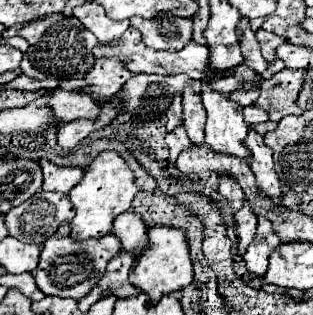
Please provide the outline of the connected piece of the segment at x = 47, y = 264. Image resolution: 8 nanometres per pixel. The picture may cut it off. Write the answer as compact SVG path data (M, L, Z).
M68 223L60 225L56 235L48 237L48 241L42 247L40 263L34 271L34 279L38 289L44 295L56 295L56 297L72 297L72 299L82 299L84 295L90 293L90 289L98 283L102 277L108 261L116 257L122 251L120 239L116 235L108 233L100 239L86 239L86 241L76 241L70 237Z

